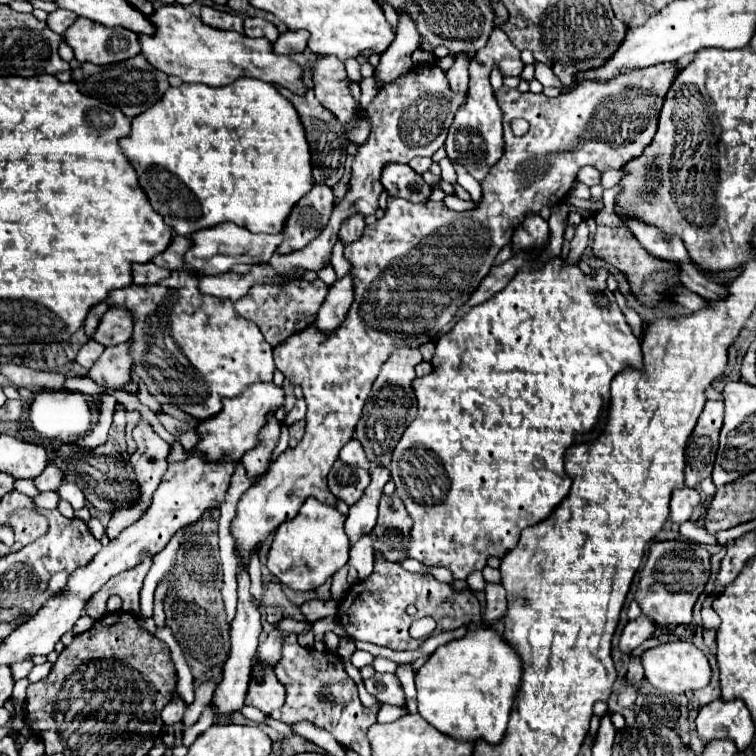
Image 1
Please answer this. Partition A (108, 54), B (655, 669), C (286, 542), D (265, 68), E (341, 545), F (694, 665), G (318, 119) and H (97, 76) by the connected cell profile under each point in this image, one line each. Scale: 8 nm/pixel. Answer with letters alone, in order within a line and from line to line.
A
B F
C E
D
G
H

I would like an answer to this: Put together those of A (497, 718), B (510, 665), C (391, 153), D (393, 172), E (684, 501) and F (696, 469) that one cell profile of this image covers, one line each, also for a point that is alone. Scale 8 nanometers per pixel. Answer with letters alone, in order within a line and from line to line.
A B
C
D
E
F

